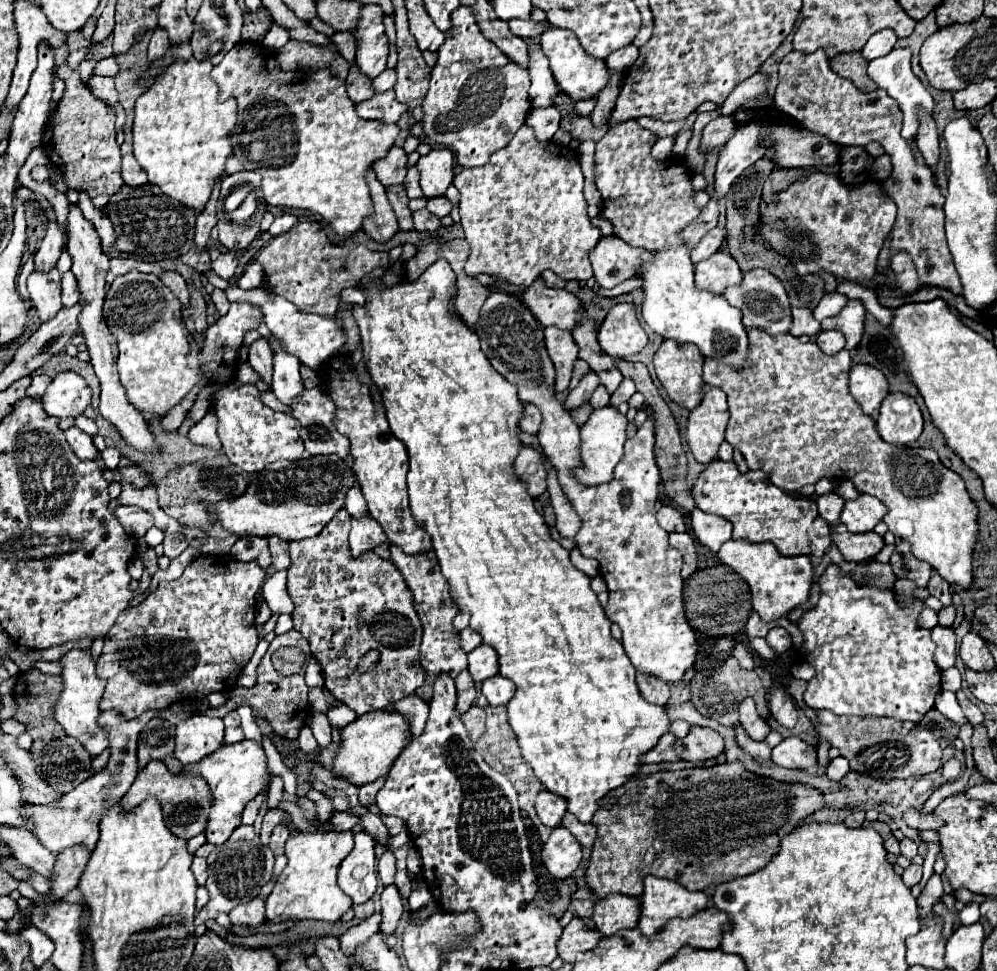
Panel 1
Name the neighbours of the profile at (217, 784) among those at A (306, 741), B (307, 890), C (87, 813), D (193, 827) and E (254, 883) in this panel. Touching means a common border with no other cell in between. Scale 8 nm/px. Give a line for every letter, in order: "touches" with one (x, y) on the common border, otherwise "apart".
A: apart
B: apart
C: apart
D: touches (210, 793)
E: touches (229, 837)

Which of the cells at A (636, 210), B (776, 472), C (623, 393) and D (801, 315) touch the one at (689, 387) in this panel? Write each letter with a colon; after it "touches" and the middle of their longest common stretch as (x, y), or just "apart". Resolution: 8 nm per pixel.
A: touches (688, 342)
B: touches (701, 372)
C: apart
D: apart

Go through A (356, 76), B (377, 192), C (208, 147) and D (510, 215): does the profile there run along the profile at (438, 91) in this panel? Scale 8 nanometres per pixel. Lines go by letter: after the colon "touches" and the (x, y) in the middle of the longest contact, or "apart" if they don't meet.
A: apart
B: apart
C: apart
D: touches (496, 150)

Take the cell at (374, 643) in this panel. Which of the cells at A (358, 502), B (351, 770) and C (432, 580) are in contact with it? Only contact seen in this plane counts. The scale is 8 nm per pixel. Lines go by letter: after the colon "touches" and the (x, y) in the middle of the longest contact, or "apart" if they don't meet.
A: touches (348, 512)
B: touches (373, 711)
C: touches (414, 609)

